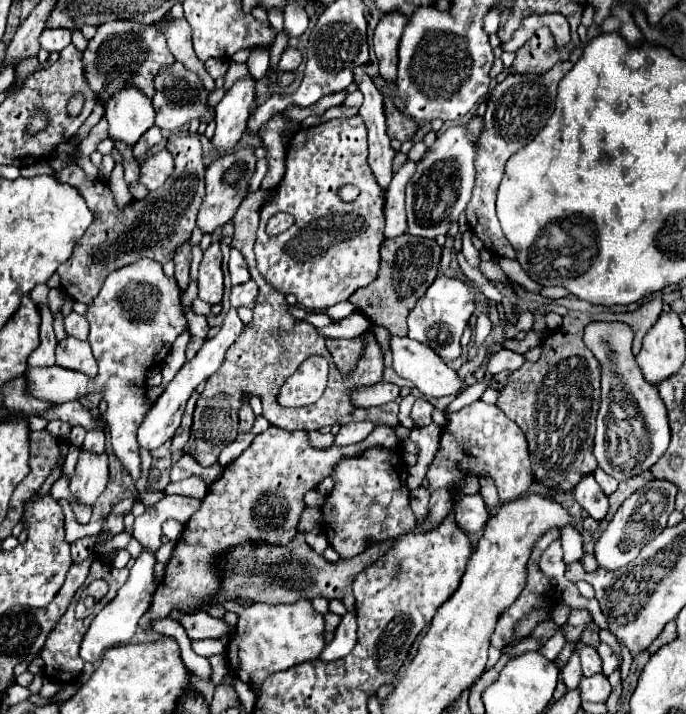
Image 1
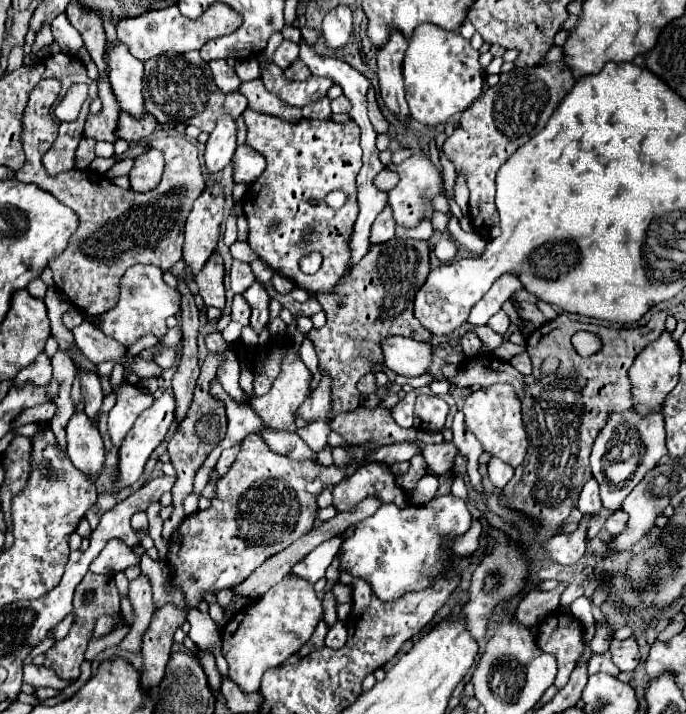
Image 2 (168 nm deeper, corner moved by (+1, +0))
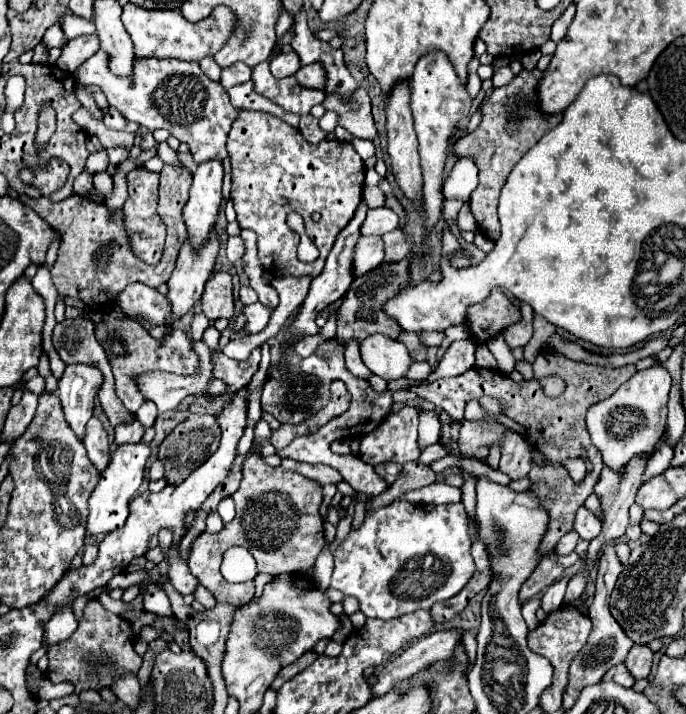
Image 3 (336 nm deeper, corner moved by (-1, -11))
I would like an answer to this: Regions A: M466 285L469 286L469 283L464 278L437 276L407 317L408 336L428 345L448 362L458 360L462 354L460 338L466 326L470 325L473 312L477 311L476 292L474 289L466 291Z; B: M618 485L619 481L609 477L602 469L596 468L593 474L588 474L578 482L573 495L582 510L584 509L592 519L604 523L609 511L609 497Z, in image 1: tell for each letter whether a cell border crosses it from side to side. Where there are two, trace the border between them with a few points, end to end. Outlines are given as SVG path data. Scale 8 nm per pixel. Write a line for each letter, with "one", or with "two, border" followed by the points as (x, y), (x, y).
A: one
B: two, border (593, 474), (592, 476), (598, 483), (599, 488), (608, 498)

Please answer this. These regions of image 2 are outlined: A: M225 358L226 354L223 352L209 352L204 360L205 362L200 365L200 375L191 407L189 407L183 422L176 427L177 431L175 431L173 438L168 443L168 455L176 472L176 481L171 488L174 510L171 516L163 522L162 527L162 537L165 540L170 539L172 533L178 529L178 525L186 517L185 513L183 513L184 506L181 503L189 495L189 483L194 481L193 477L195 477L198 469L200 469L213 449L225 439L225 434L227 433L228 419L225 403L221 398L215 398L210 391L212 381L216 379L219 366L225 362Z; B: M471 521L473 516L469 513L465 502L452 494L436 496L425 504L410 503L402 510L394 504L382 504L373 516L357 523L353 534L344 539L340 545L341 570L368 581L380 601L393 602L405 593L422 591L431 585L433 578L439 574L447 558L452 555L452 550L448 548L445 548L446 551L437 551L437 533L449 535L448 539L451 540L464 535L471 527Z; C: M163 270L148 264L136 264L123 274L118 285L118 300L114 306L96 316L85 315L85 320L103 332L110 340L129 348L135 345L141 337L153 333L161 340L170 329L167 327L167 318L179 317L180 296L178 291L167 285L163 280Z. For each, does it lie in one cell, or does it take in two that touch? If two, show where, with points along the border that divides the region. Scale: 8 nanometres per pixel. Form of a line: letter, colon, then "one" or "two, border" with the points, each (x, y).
A: one
B: one
C: one

